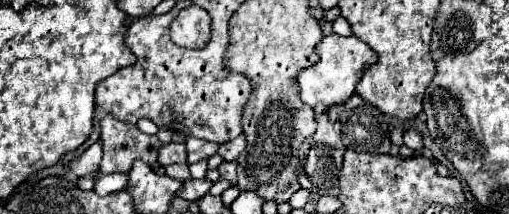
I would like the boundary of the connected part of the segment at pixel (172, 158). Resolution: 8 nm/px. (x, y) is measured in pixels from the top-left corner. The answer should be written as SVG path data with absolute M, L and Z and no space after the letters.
M168 144L168 146L162 146L160 150L160 156L158 156L158 164L162 166L168 166L168 164L182 164L186 162L188 158L188 152L186 152L186 144Z

